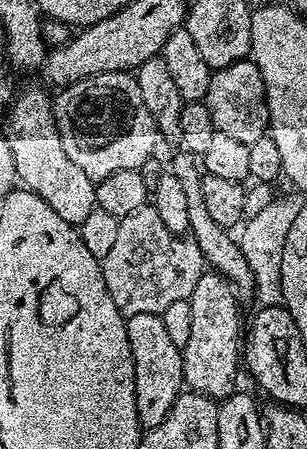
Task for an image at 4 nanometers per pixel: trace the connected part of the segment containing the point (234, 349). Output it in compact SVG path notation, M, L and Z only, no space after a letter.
M213 269L202 272L200 281L196 281L196 289L192 289L189 297L192 330L188 336L188 345L181 347L182 377L189 390L207 395L215 401L227 399L239 386L240 336L244 331L244 319L242 323L238 316L238 299L239 292Z

